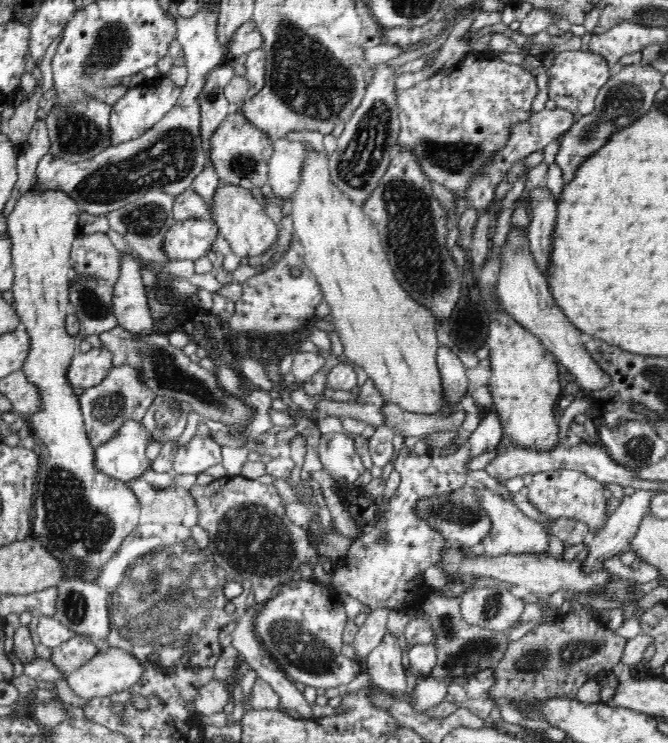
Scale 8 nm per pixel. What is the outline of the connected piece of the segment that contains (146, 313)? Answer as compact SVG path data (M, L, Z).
M121 254L120 271L113 296L118 325L130 334L154 334L155 321L148 305L140 264L132 256Z

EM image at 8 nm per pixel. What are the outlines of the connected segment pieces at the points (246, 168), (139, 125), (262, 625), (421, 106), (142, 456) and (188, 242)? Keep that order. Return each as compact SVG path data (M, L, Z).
M231 110L222 124L214 130L208 143L212 165L222 182L240 185L248 189L261 188L268 182L268 160L272 156L273 140L258 130L241 115L239 110Z
M166 76L128 89L126 94L111 107L109 116L111 145L118 146L118 144L134 140L149 131L169 110L172 110L180 94L181 88Z
M292 580L260 605L255 616L257 638L280 669L295 682L314 688L345 686L364 672L364 662L340 653L347 617L339 592L314 580Z
M470 52L453 68L442 70L396 94L401 122L396 150L409 150L430 181L443 184L455 194L463 191L491 156L505 145L511 128L533 115L530 106L538 92L536 82L536 74L520 65L508 63L492 53Z
M134 419L125 420L108 442L95 448L96 470L101 470L104 474L118 478L119 481L124 483L142 477L142 474L151 468L151 461L145 453L148 438L151 438L151 432L143 423Z
M212 218L176 221L164 238L162 249L171 260L198 260L212 250L219 228Z

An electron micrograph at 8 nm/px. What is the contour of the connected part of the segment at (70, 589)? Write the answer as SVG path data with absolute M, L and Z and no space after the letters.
M69 576L57 584L57 599L55 617L75 634L106 639L110 632L109 592L95 581Z

